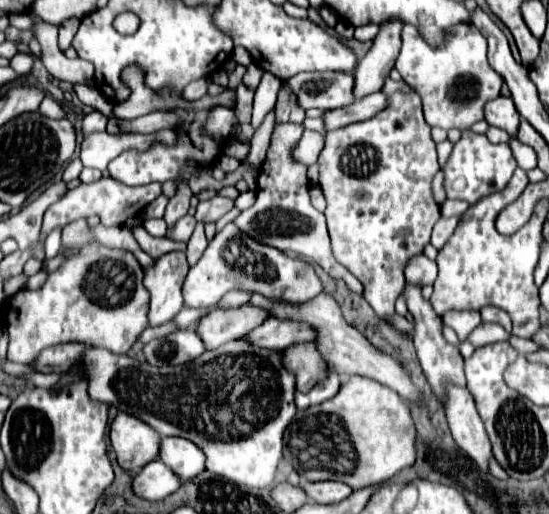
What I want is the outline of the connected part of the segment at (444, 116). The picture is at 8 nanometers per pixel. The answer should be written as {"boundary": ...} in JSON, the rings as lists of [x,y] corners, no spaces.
{"boundary":[[[460,23],[454,27],[454,35],[442,43],[442,47],[430,47],[416,27],[404,25],[402,51],[396,61],[396,69],[402,79],[422,97],[424,117],[430,127],[442,129],[470,129],[476,121],[484,119],[484,105],[500,95],[504,83],[488,59],[486,39],[472,23]]]}

